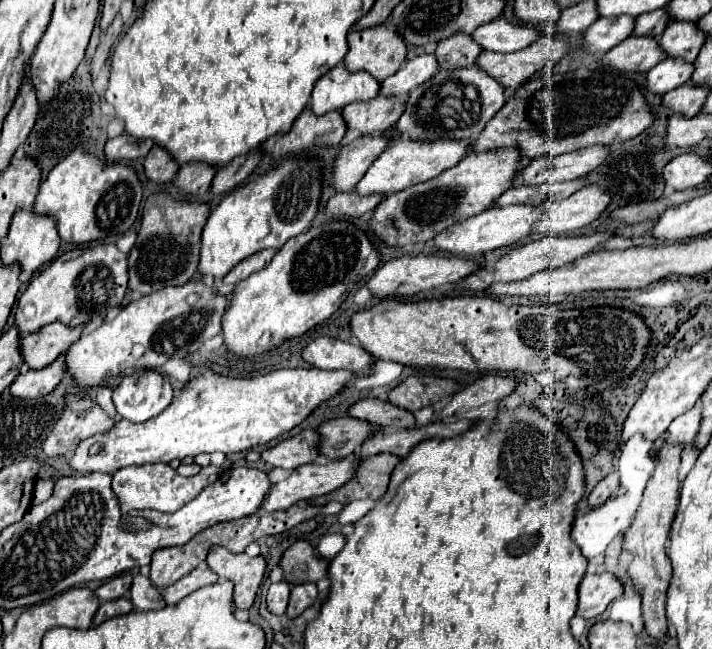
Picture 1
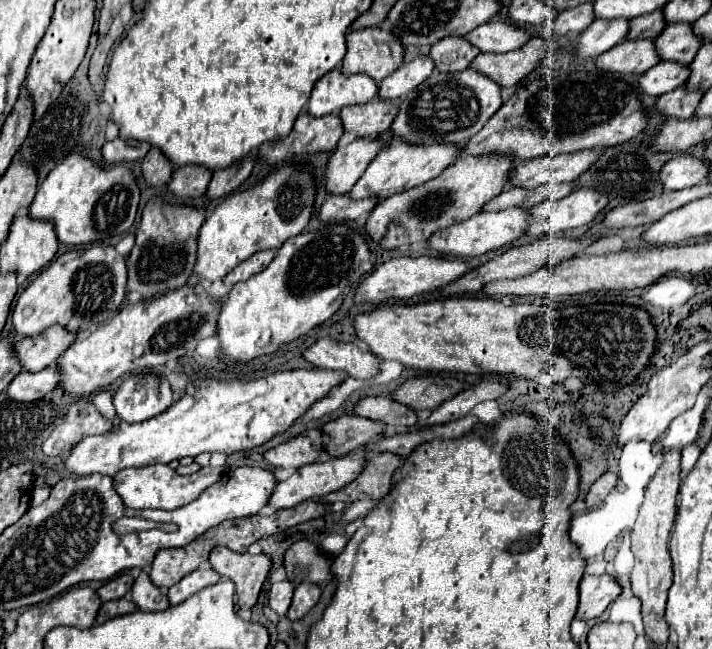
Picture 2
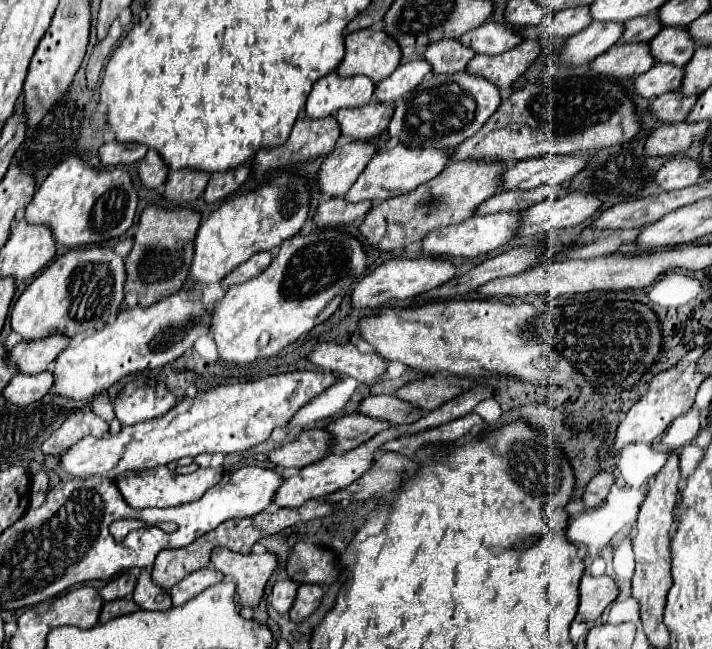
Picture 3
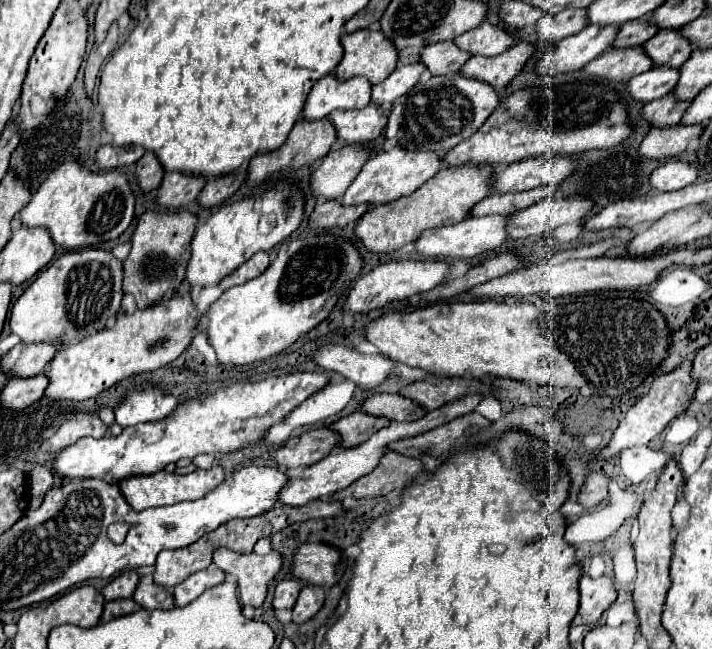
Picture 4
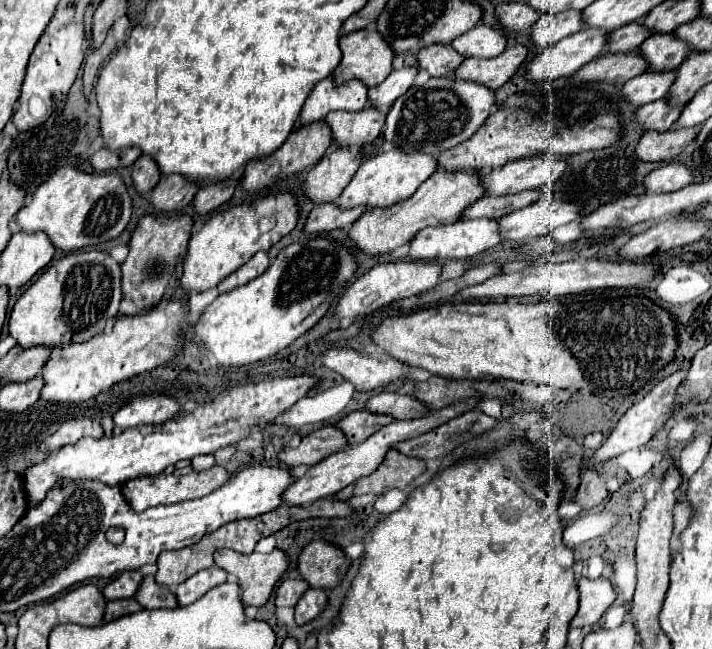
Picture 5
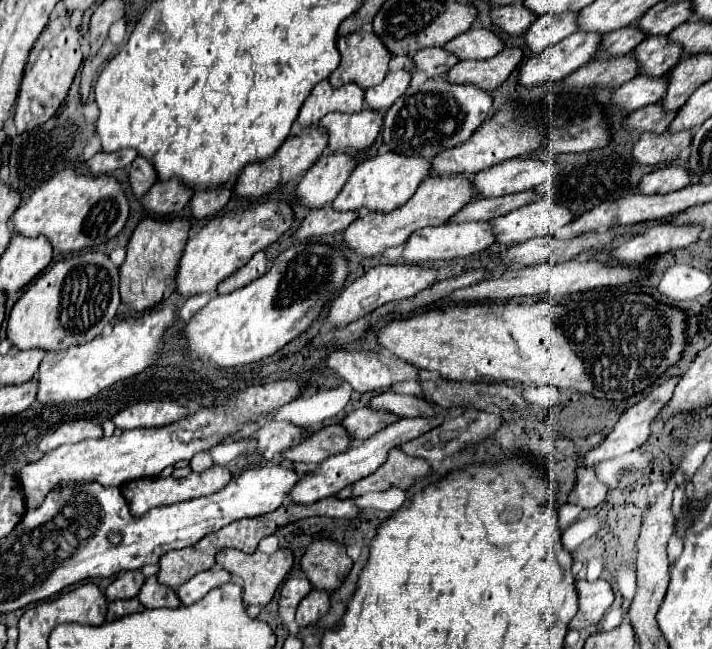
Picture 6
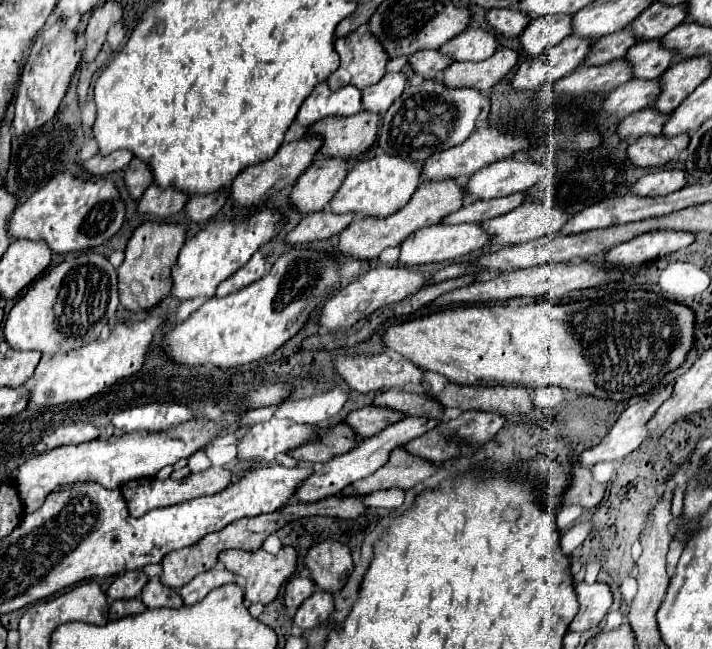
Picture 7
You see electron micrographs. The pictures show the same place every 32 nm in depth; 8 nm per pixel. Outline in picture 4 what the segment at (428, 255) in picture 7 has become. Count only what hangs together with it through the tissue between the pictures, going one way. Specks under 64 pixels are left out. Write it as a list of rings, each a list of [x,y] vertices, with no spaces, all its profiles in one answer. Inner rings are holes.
[[[484,216],[484,218],[466,218],[458,224],[452,226],[440,226],[440,228],[430,228],[420,234],[416,240],[414,252],[420,258],[474,258],[486,250],[492,250],[500,246],[506,240],[506,218],[508,216]]]

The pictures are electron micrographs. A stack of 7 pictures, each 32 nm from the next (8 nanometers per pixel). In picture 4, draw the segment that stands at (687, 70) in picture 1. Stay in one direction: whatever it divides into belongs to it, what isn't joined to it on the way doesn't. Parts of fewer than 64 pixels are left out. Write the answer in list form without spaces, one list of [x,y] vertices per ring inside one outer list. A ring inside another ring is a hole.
[[[652,68],[640,76],[634,76],[626,84],[626,92],[636,102],[652,102],[652,100],[658,100],[658,98],[666,96],[668,92],[672,92],[672,88],[676,86],[676,80],[678,80],[678,70]]]

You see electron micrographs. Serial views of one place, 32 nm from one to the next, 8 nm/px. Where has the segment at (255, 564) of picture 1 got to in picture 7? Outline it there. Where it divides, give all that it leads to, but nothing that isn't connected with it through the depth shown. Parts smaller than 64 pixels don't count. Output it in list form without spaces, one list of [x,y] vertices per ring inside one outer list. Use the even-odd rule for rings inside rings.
[[[284,546],[280,548],[276,554],[264,552],[264,550],[256,550],[256,552],[246,552],[246,550],[224,550],[220,552],[218,560],[232,570],[234,574],[246,578],[246,590],[244,590],[244,598],[248,602],[264,602],[270,604],[272,600],[276,600],[280,588],[292,578],[292,574],[296,572],[296,564],[298,564],[298,550],[294,546]]]

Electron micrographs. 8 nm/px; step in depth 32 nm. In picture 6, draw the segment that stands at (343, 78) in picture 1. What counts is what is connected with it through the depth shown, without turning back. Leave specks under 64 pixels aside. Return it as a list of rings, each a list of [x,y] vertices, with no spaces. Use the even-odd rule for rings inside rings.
[[[322,80],[316,84],[316,88],[310,92],[308,100],[302,104],[298,122],[302,126],[312,126],[320,118],[324,118],[330,112],[342,112],[342,114],[356,114],[364,108],[364,90],[356,84],[344,84],[338,90],[330,88],[328,80]]]

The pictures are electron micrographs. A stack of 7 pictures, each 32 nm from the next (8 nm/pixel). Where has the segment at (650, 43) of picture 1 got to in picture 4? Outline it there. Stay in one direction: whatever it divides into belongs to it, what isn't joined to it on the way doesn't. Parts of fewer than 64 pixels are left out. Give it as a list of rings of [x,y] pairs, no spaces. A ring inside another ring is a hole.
[[[636,46],[628,50],[608,48],[608,52],[604,52],[600,58],[584,66],[582,72],[590,78],[628,82],[632,76],[638,76],[650,68],[652,68],[652,62],[648,60],[648,56],[644,56],[642,46]]]

